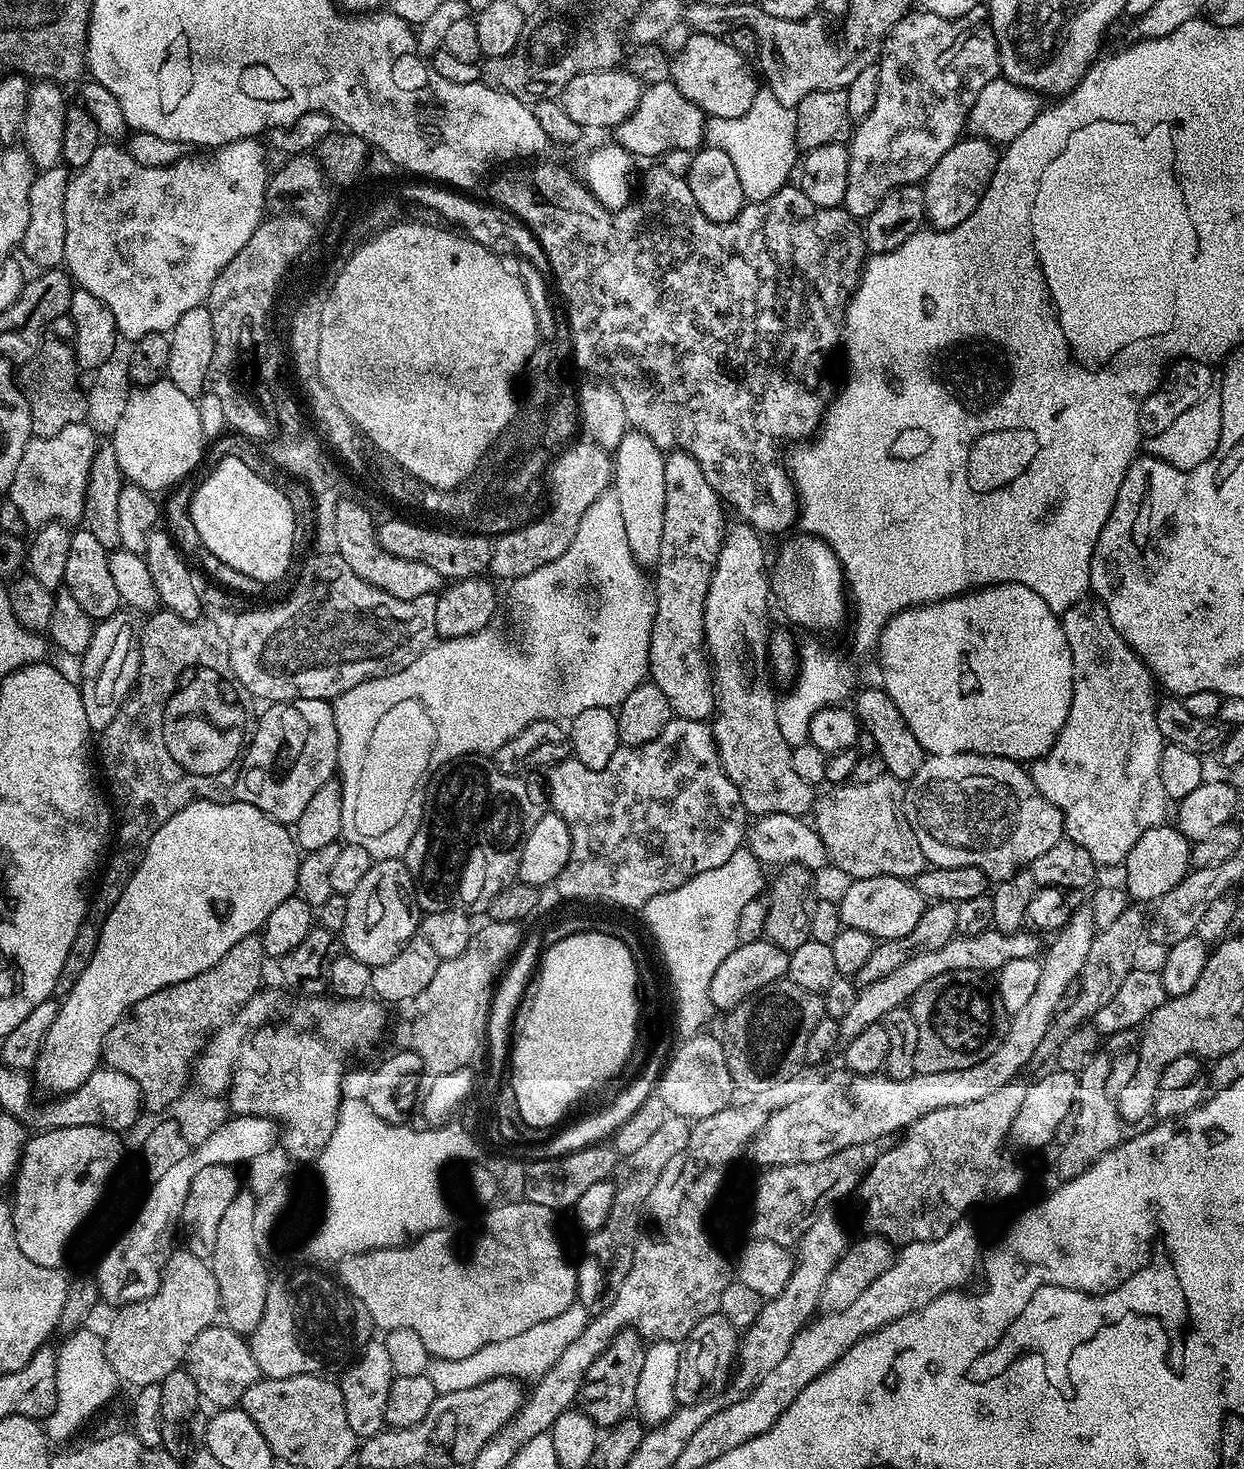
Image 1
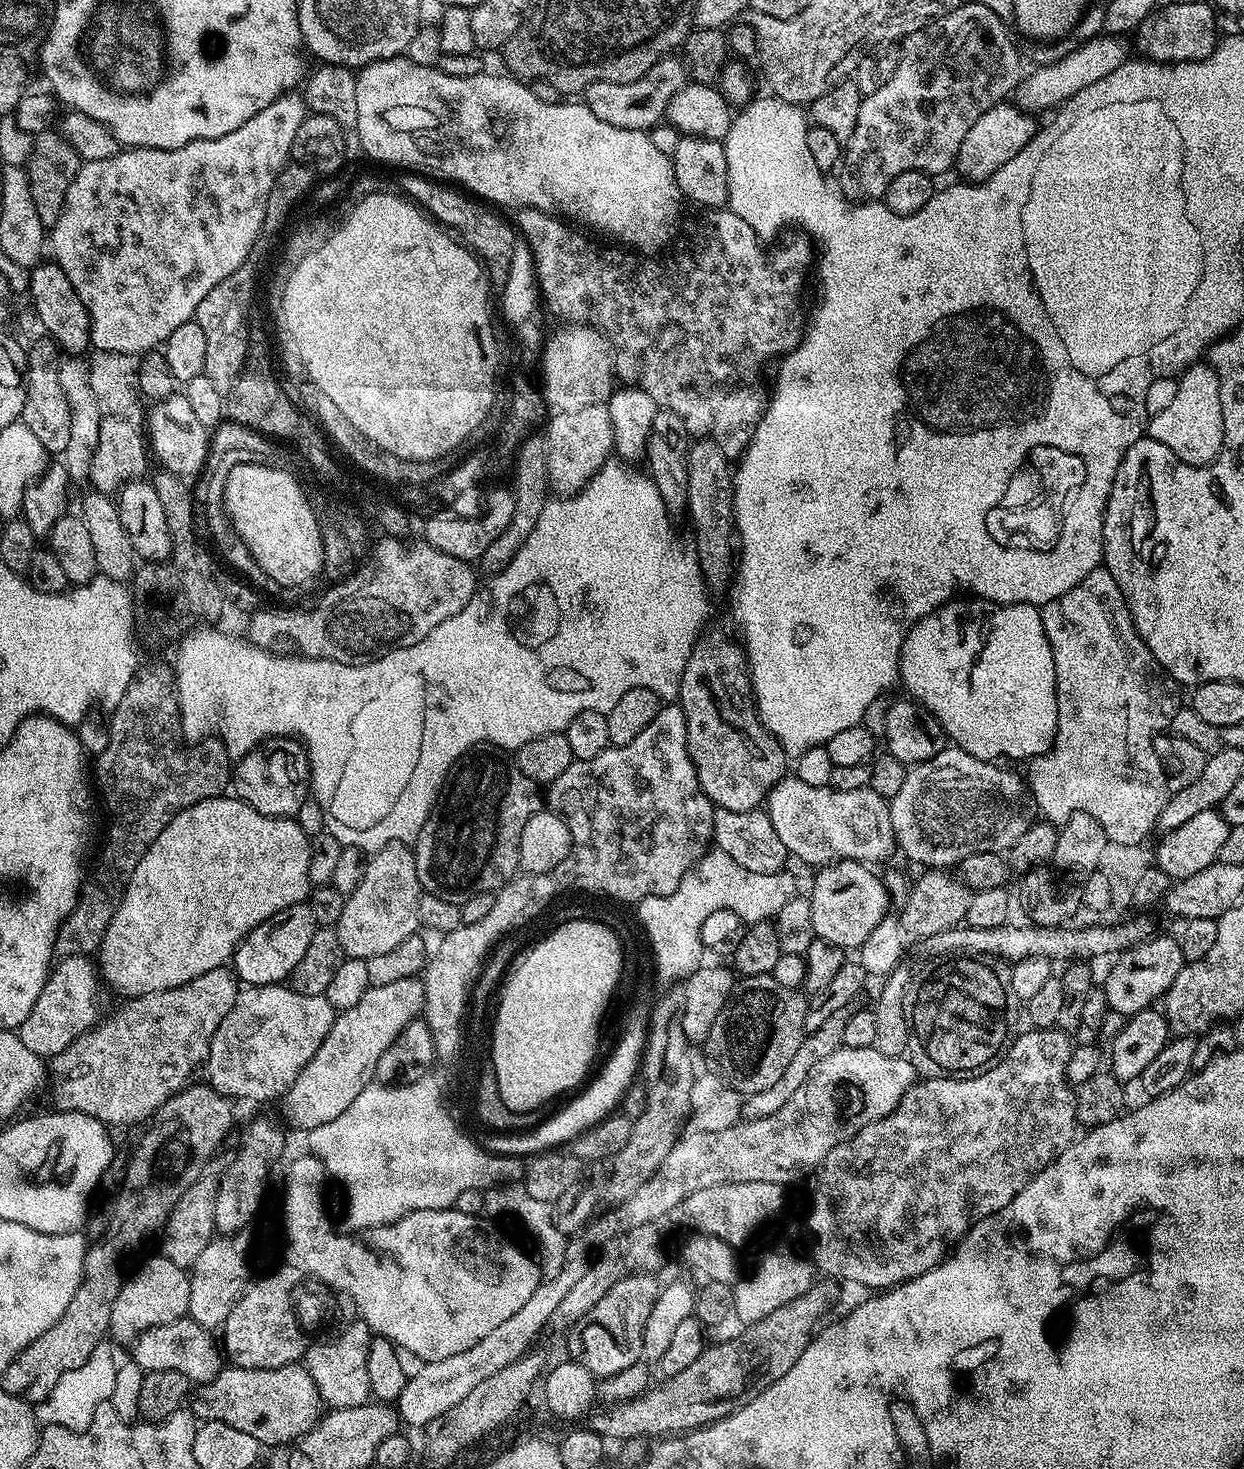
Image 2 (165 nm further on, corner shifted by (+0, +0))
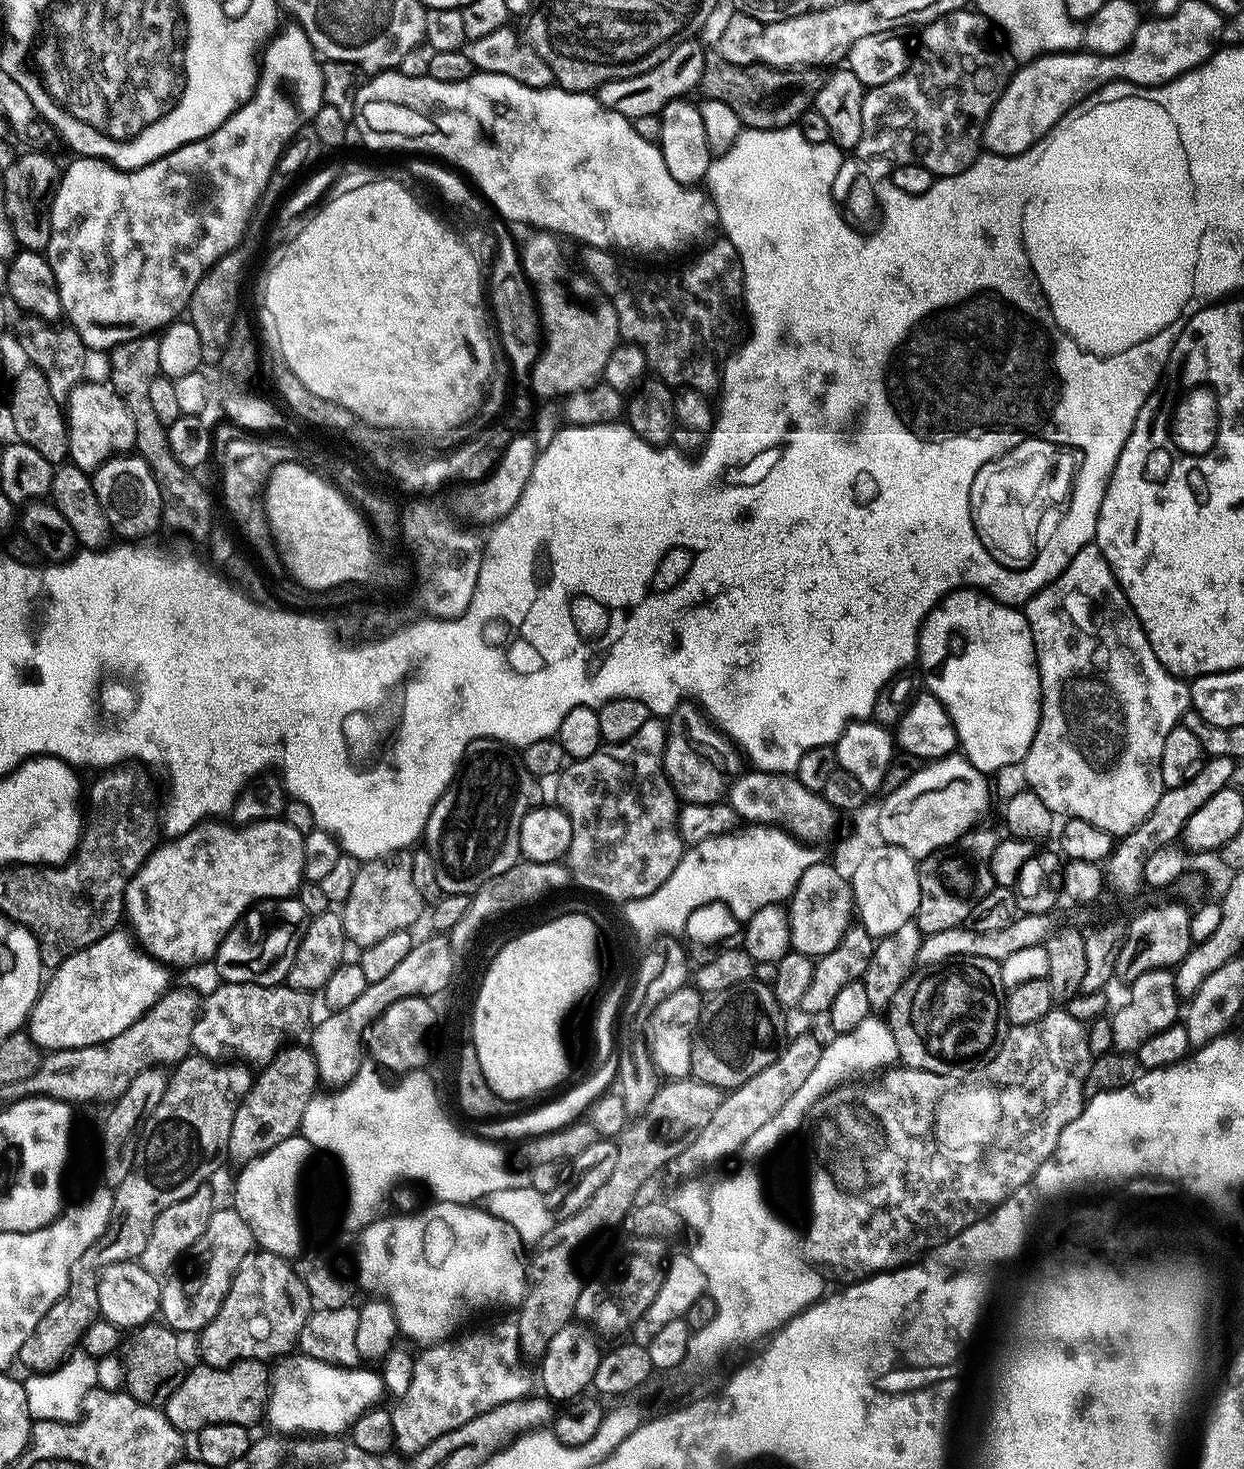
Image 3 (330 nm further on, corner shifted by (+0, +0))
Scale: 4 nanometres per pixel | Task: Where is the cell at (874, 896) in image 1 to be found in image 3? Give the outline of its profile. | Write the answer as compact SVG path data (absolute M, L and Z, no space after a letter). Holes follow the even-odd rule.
M814 863L806 874L802 874L798 886L792 891L787 909L791 951L813 958L825 956L842 942L842 934L853 921L852 885L837 873L832 863Z

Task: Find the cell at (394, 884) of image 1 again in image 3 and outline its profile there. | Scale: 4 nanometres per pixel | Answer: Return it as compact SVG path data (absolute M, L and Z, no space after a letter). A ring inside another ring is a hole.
M393 854L387 858L363 861L350 889L350 898L342 905L344 932L358 948L373 945L388 934L411 929L416 919L426 912L426 902L414 886L412 862L407 855ZM356 944L356 945L355 945Z

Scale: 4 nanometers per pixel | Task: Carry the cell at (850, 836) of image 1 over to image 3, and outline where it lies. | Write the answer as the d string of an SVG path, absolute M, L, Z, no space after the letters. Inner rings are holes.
M748 770L745 776L738 777L733 784L731 781L726 788L726 803L736 811L741 821L767 824L788 822L789 831L804 840L824 835L838 820L838 813L820 793L806 790L806 786L789 775L775 774L770 770Z

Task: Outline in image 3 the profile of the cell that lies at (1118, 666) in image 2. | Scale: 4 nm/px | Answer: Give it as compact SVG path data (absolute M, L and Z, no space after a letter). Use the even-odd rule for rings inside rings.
M1094 542L1078 550L1078 554L1074 554L1070 566L1066 566L1063 574L1054 578L1054 582L1050 582L1045 588L1038 589L1028 599L1027 604L1023 605L1022 611L1032 631L1036 669L1040 681L1040 721L1034 734L1034 742L1030 742L1030 750L1022 762L1024 780L1028 783L1025 785L1034 794L1038 794L1038 798L1042 798L1042 802L1046 802L1046 806L1057 817L1090 822L1098 826L1098 830L1106 830L1114 838L1130 834L1138 826L1142 826L1142 822L1146 822L1150 810L1158 806L1158 798L1162 798L1164 793L1165 787L1160 769L1162 745L1166 743L1166 734L1177 728L1183 721L1185 712L1189 711L1188 684L1181 677L1168 672L1166 666L1162 666L1162 662L1158 662L1126 594L1120 589L1120 583L1116 581L1116 576L1106 562L1102 550Z

